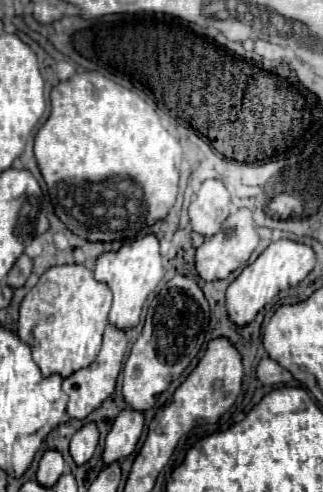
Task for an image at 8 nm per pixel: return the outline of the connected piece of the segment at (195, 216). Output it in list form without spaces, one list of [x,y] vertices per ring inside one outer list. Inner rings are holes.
[[[209,179],[201,185],[195,201],[189,205],[191,227],[203,237],[213,237],[229,213],[240,208],[243,207],[237,207],[233,203],[233,197],[229,197],[229,191],[221,181]]]

